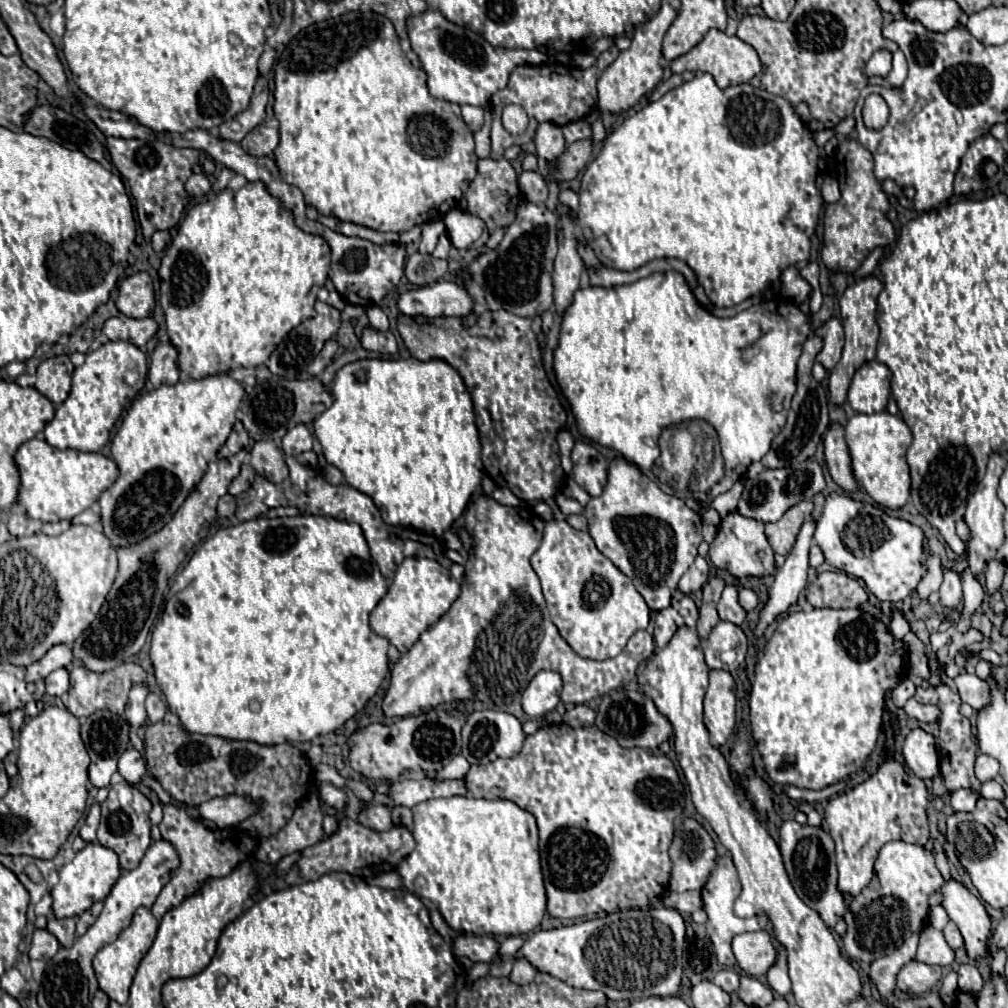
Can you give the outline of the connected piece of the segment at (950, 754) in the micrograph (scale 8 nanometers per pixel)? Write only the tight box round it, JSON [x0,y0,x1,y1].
[910,677,981,797]

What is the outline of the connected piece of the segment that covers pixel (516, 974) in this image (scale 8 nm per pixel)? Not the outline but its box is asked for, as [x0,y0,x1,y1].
[510,959,538,985]

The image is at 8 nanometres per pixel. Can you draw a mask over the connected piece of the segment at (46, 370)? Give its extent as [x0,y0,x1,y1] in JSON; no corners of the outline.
[36,355,74,405]

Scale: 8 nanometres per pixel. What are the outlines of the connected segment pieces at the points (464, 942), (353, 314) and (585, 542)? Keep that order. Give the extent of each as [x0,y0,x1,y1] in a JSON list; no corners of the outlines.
[[452,935,498,961],[341,304,365,321],[530,519,650,661]]

